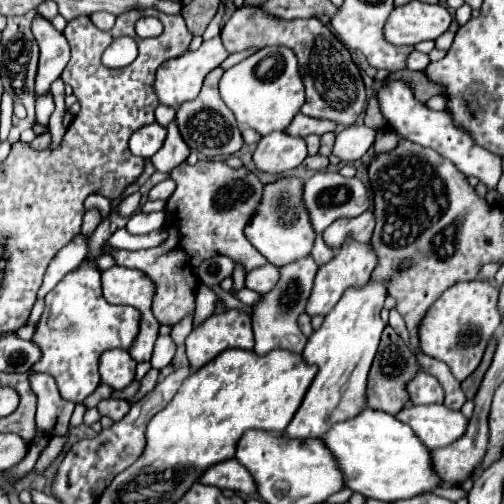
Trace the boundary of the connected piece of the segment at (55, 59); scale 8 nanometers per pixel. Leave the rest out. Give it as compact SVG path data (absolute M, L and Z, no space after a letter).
M38 16L32 22L32 34L40 46L40 60L34 86L34 96L40 98L50 92L50 84L60 78L62 70L66 68L70 58L70 46L62 32L58 32L48 20Z

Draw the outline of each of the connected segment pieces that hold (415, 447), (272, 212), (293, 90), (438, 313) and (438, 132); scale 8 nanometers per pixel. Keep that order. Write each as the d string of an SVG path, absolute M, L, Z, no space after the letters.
M364 408L358 418L338 422L332 430L324 432L320 442L324 442L334 456L334 462L344 476L344 486L366 498L396 502L414 498L440 484L438 474L432 470L430 450L416 440L408 424L402 424L392 414Z
M280 178L276 182L264 184L262 200L256 206L244 234L248 242L274 266L284 266L288 262L296 262L300 258L310 256L316 232L312 230L308 210L302 202L302 178Z
M284 46L258 50L254 56L224 72L220 80L220 96L238 122L248 124L262 136L272 130L284 130L304 104L304 82L294 52Z
M472 280L450 286L420 320L420 350L446 362L458 382L466 380L478 368L490 336L500 326L496 300L498 286L494 286L490 280Z
M404 80L386 82L376 92L376 98L378 98L380 112L382 112L384 120L386 120L386 124L400 138L436 150L438 154L442 154L444 158L454 162L454 166L460 172L464 172L466 176L478 176L480 182L484 182L488 188L496 188L496 184L500 180L500 174L502 174L500 158L496 154L484 150L476 142L472 142L472 136L466 130L460 130L460 126L454 124L454 120L452 120L452 116L448 112L436 112L436 110L430 110L424 102L418 102L414 98L408 82L404 82Z

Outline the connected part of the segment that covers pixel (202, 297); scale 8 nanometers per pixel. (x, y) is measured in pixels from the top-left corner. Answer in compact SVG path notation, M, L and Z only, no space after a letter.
M200 284L198 290L196 290L196 314L194 314L194 326L198 326L200 322L204 322L204 320L214 312L216 302L218 302L218 300L216 300L216 294L214 294L208 286Z

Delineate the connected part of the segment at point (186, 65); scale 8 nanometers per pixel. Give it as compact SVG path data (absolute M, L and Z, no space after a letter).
M220 36L212 38L212 40L206 40L202 42L202 46L194 52L186 52L178 58L172 58L168 62L164 62L158 72L156 72L156 82L154 82L154 90L158 94L158 100L166 106L172 106L172 108L178 108L182 102L188 102L188 100L194 100L202 88L202 82L206 78L208 72L212 72L216 66L220 66L224 60L228 58L228 52L226 48L222 46L222 40Z

